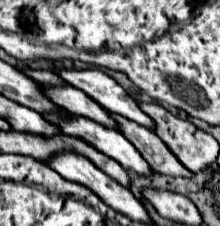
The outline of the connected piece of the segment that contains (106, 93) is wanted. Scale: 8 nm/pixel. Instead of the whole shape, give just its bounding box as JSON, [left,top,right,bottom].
[53,70,153,130]

